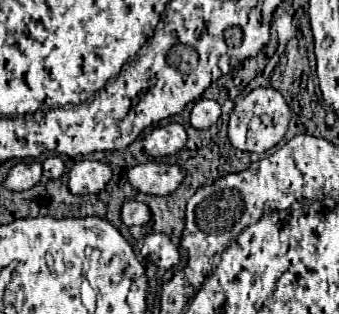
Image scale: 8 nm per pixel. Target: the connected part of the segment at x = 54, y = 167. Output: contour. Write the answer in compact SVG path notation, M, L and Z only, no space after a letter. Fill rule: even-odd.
M51 156L43 162L43 176L45 178L59 178L63 174L63 170L65 170L65 166L59 156Z

